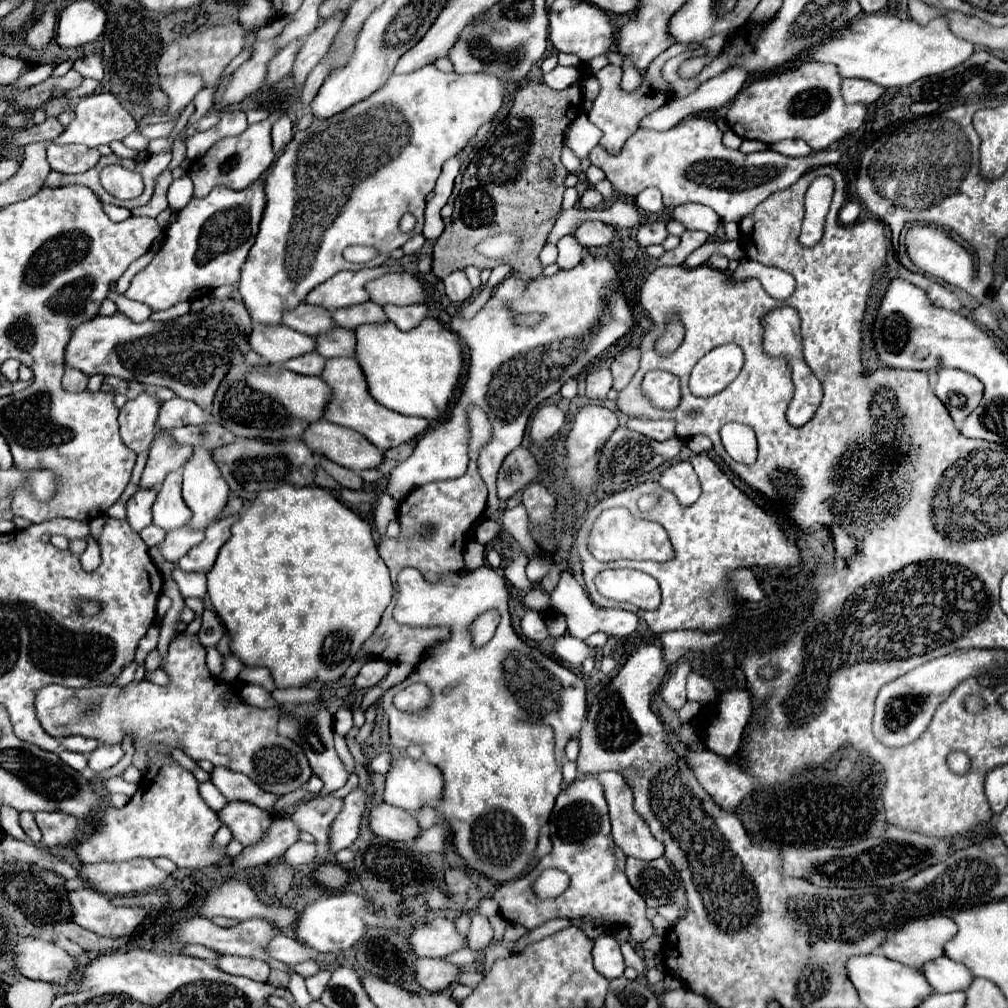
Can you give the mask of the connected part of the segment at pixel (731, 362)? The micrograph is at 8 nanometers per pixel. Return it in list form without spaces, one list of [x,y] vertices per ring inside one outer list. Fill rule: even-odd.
[[[721,345],[699,359],[689,378],[689,388],[698,397],[709,397],[727,387],[743,367],[743,351],[737,345]]]

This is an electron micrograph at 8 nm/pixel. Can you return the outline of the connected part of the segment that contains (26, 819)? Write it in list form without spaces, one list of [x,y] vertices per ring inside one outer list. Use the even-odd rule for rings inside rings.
[[[29,811],[21,813],[19,823],[21,823],[21,827],[23,827],[25,835],[27,835],[33,843],[39,843],[39,839],[41,839],[41,831],[39,831],[39,827],[37,827],[35,819],[33,819],[33,813],[29,813]]]

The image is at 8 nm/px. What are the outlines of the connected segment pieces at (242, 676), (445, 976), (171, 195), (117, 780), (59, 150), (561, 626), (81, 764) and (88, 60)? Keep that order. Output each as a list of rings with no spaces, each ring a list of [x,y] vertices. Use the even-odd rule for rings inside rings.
[[[245,667],[239,673],[239,681],[245,683],[245,685],[261,685],[267,691],[275,689],[273,679],[271,679],[271,675],[269,675],[269,671],[265,667]]]
[[[417,959],[413,979],[427,991],[443,991],[457,981],[459,971],[459,967],[445,963],[443,959]]]
[[[183,175],[181,179],[175,179],[169,187],[167,199],[169,199],[169,207],[173,211],[179,211],[181,207],[185,207],[185,203],[189,203],[189,199],[193,197],[193,183],[190,177]]]
[[[109,777],[103,781],[103,787],[107,793],[123,793],[127,797],[133,797],[133,793],[137,791],[137,785],[125,783],[121,777]]]
[[[52,143],[47,149],[51,169],[59,173],[85,173],[95,167],[101,153],[97,149],[81,147],[81,145],[57,145]]]
[[[559,614],[557,617],[547,617],[544,621],[550,636],[559,638],[566,633],[567,623],[565,616]]]
[[[61,749],[59,751],[59,757],[63,763],[67,763],[69,767],[73,767],[75,771],[83,771],[87,767],[87,757],[81,755],[81,753],[75,753],[75,751],[67,751],[67,749]]]
[[[87,55],[75,61],[75,69],[81,73],[83,77],[91,77],[97,81],[101,81],[104,77],[104,69],[102,65],[102,57],[99,55]]]

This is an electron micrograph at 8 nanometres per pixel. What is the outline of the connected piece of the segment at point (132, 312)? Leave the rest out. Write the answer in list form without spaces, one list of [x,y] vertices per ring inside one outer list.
[[[115,291],[109,293],[109,299],[115,301],[115,305],[119,307],[119,311],[121,311],[123,315],[127,315],[129,319],[133,319],[135,323],[143,323],[143,321],[147,321],[149,315],[151,315],[151,309],[145,307],[145,304],[137,303],[137,301],[129,301],[127,297],[117,295]]]

